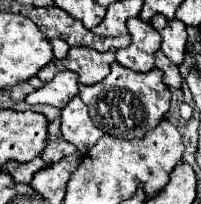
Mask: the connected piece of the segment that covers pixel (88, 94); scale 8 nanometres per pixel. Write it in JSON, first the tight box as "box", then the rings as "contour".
{"box":[80,63,170,139],"contour":[[[120,63],[110,65],[110,73],[96,85],[80,85],[80,97],[90,109],[94,123],[108,135],[120,139],[138,139],[146,131],[154,129],[170,107],[170,89],[162,83],[162,71],[156,67],[146,73],[134,73]]]}

